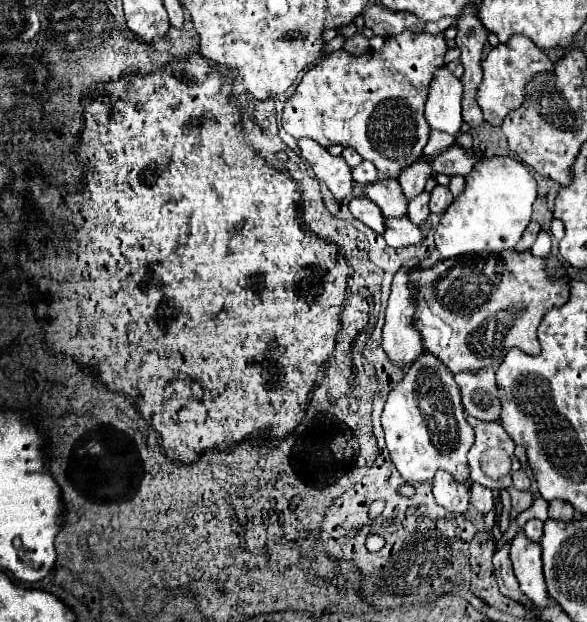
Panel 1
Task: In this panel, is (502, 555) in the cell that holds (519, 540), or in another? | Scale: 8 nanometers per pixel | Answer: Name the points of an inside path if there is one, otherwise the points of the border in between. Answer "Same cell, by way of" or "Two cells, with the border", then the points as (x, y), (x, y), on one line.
Two cells, with the border (511, 542), (510, 560), (513, 564), (513, 573), (521, 593), (533, 604), (533, 608)

